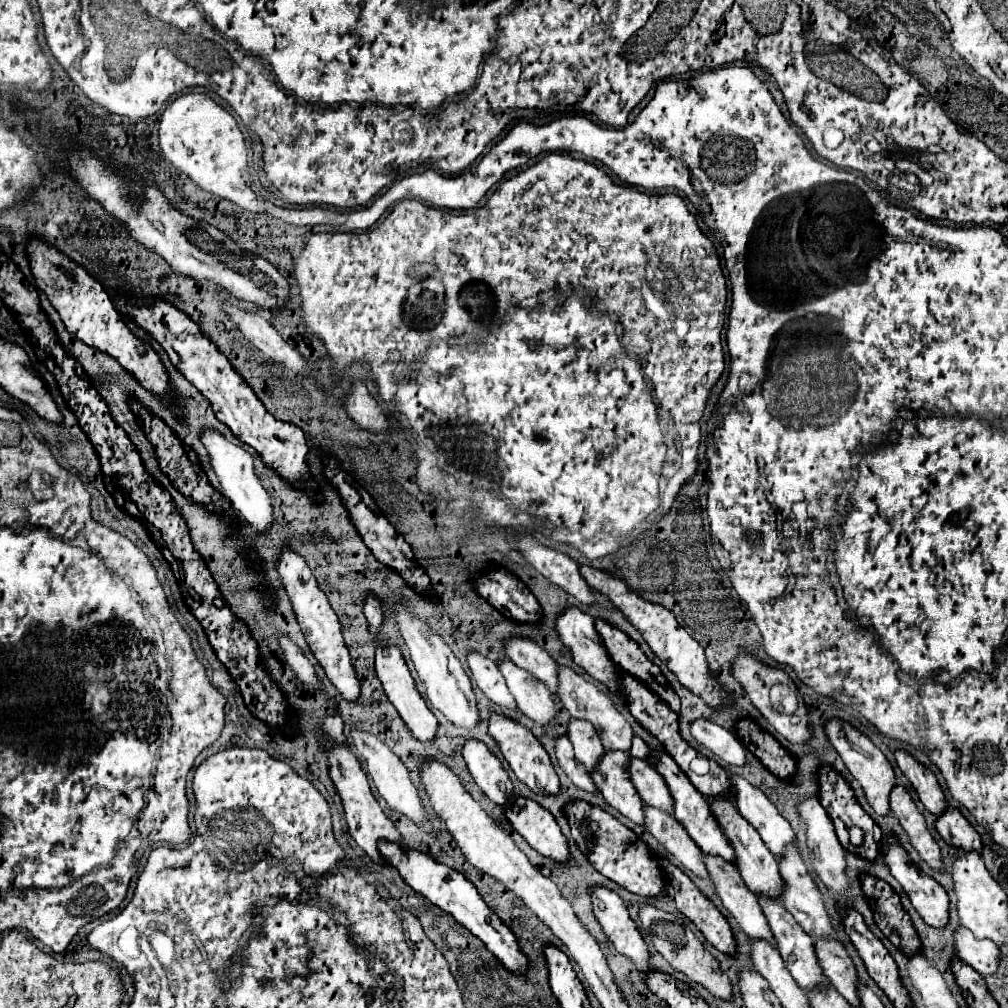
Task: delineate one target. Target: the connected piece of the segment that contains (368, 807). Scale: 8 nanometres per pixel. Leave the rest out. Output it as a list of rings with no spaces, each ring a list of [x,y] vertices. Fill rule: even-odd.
[[[328,717],[324,721],[324,733],[330,737],[334,749],[328,753],[328,761],[330,761],[330,777],[338,789],[338,795],[342,797],[342,805],[344,805],[344,811],[346,811],[346,823],[348,823],[348,829],[350,829],[350,835],[352,839],[366,851],[366,855],[378,863],[378,865],[388,865],[386,859],[382,857],[380,849],[378,849],[378,843],[384,839],[384,841],[390,841],[390,843],[398,843],[404,847],[402,843],[402,835],[398,831],[398,827],[386,817],[386,813],[382,811],[382,807],[378,805],[378,801],[374,799],[372,791],[370,791],[370,785],[368,785],[368,779],[366,779],[366,773],[360,769],[360,763],[358,759],[346,749],[346,743],[344,743],[344,735],[342,735],[342,729],[344,729],[344,721],[340,717]]]

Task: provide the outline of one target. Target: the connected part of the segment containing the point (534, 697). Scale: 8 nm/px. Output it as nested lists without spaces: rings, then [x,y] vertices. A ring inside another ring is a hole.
[[[504,659],[498,669],[504,675],[518,709],[540,725],[550,723],[554,717],[554,699],[550,689],[532,673],[516,667],[510,659]]]

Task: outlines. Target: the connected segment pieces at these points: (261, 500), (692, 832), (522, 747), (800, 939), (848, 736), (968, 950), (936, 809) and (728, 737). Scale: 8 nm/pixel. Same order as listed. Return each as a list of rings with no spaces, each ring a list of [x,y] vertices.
[[[202,427],[200,429],[200,441],[206,447],[210,455],[210,465],[216,471],[220,483],[222,483],[222,493],[230,499],[232,507],[240,511],[240,515],[256,529],[256,531],[266,531],[272,525],[272,505],[268,499],[268,493],[260,485],[260,479],[254,473],[254,459],[248,451],[244,451],[238,443],[228,441],[218,429],[214,427]]]
[[[634,735],[634,739],[632,739],[630,755],[640,757],[640,759],[650,759],[652,765],[656,767],[656,771],[660,771],[660,775],[668,783],[670,795],[674,799],[674,819],[688,831],[688,835],[698,843],[698,847],[706,853],[720,855],[726,861],[732,861],[732,847],[728,847],[728,839],[724,839],[724,835],[720,835],[720,827],[716,827],[716,819],[712,819],[712,815],[708,815],[708,803],[704,803],[704,795],[700,795],[700,791],[696,791],[696,787],[692,787],[690,779],[680,771],[676,761],[666,751],[658,751],[658,749],[652,749],[650,745],[646,745],[638,735]]]
[[[490,711],[490,719],[488,719],[488,733],[496,739],[504,759],[510,763],[514,775],[526,783],[534,793],[540,795],[550,795],[550,793],[558,793],[560,783],[558,783],[558,775],[550,763],[548,753],[544,751],[544,747],[538,743],[538,739],[532,735],[532,731],[528,731],[526,727],[522,727],[518,721],[500,715],[496,711]]]
[[[758,895],[758,903],[770,923],[770,929],[772,929],[772,935],[776,939],[776,945],[778,945],[778,951],[782,955],[782,961],[786,963],[786,969],[790,971],[790,975],[794,977],[794,981],[806,989],[806,987],[816,987],[820,983],[820,979],[826,979],[824,973],[820,971],[820,965],[818,965],[818,959],[816,959],[816,953],[814,953],[814,941],[808,933],[804,933],[804,929],[792,919],[792,915],[788,915],[788,911],[784,911],[782,903],[778,899],[770,899],[770,897],[764,897],[764,895]]]
[[[828,719],[824,723],[824,729],[826,729],[826,735],[828,735],[832,747],[838,751],[838,755],[844,761],[844,765],[848,767],[848,771],[862,785],[868,803],[874,807],[876,813],[886,815],[890,811],[890,807],[888,807],[888,793],[892,791],[892,787],[896,783],[896,777],[894,777],[894,769],[888,763],[888,759],[884,757],[884,753],[864,733],[860,733],[854,725],[842,727],[842,723],[838,719]]]
[[[960,925],[954,933],[954,951],[958,959],[974,967],[980,975],[992,975],[998,967],[998,947],[990,939],[974,939],[974,935]]]
[[[898,749],[896,751],[896,761],[900,771],[910,779],[912,787],[916,789],[920,801],[932,815],[940,815],[946,809],[946,799],[944,793],[938,785],[936,775],[922,763],[918,763],[908,751]]]
[[[696,719],[690,723],[692,737],[710,749],[714,755],[724,759],[730,765],[744,765],[746,763],[746,749],[742,743],[724,727],[708,721],[708,719]]]

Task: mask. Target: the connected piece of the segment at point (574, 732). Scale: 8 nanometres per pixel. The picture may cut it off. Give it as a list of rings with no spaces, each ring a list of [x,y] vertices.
[[[572,717],[568,723],[568,739],[574,747],[576,759],[580,763],[584,763],[584,767],[588,771],[592,771],[592,767],[596,767],[600,755],[604,753],[602,741],[596,735],[596,729],[592,727],[592,723]]]

